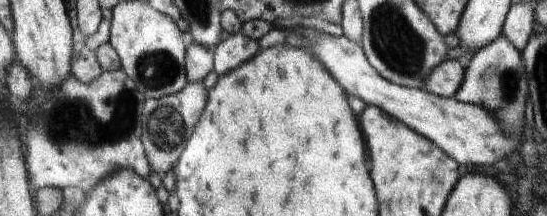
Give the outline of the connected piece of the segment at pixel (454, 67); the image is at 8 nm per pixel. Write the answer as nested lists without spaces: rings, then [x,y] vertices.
[[[451,57],[450,61],[445,61],[433,69],[429,75],[424,91],[438,97],[454,98],[460,86],[464,82],[465,73],[463,67]]]

